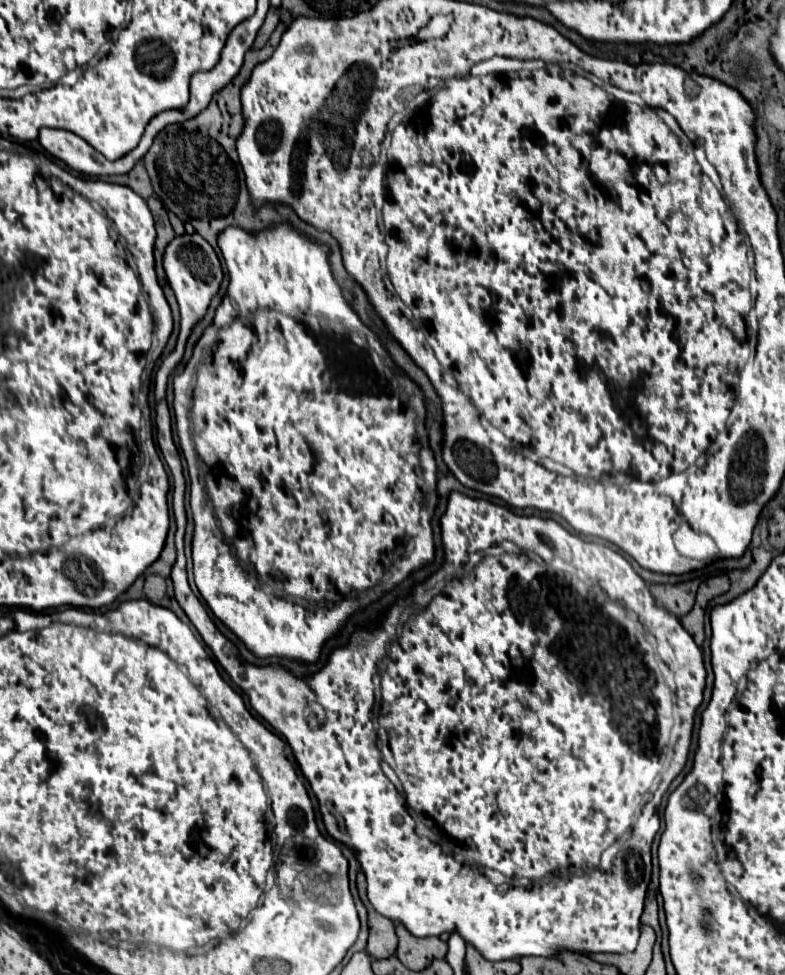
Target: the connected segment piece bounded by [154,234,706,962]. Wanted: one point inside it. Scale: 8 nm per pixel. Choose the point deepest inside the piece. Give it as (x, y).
(470, 702)

